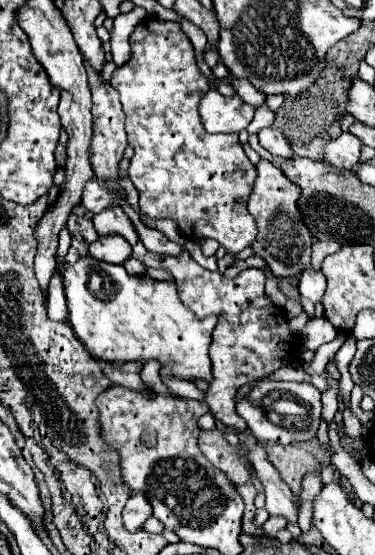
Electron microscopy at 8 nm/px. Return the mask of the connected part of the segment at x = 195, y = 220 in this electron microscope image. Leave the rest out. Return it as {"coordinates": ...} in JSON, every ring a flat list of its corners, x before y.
{"coordinates":[[146,17,132,31,130,43,132,57,116,71,112,87,120,93,120,103,126,113,128,143,134,149,128,175,140,193,140,213,144,213,148,219,172,219,190,239,216,239,226,247,228,253,242,251,244,247,252,245,256,237,256,223,246,209,256,167,242,151,238,135,212,135,204,129,198,103,210,87,198,69,190,39,182,33,178,23]]}

